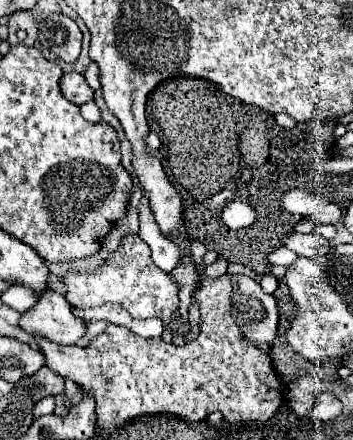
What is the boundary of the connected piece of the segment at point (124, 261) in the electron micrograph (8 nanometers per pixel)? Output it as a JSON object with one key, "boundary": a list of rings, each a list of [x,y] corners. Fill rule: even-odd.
{"boundary":[[[126,236],[122,246],[114,252],[108,264],[104,264],[94,274],[68,274],[64,278],[68,294],[66,300],[76,310],[96,308],[108,302],[120,304],[134,318],[162,318],[164,326],[172,324],[172,316],[178,306],[178,284],[160,268],[154,266],[148,246],[140,236]]]}

